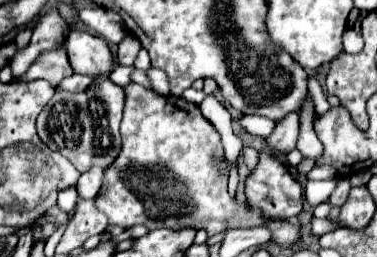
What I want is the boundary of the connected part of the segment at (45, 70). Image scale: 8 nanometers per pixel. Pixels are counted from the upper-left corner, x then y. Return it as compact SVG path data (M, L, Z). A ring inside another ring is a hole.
M63 48L55 50L55 52L47 52L43 54L27 74L23 74L23 82L31 82L31 80L47 80L53 88L59 86L61 78L67 78L71 76L73 70L69 66L69 60L67 60L67 54Z

